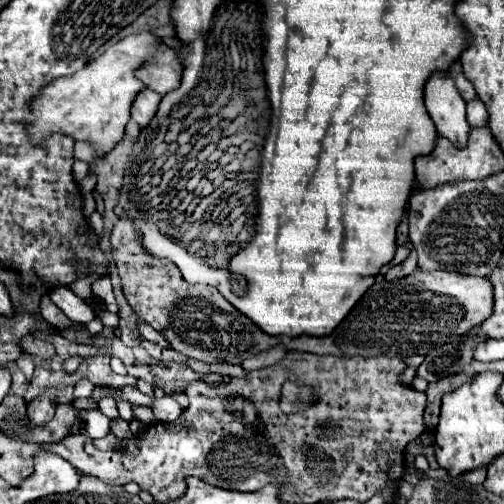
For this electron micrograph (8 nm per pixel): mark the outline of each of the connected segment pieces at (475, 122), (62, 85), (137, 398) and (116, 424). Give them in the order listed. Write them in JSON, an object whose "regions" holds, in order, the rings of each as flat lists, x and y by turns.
{"regions":[[[479,99,467,103,467,121,471,127,485,127,487,125,487,109]],[[149,31,129,35,111,45,103,55,87,63,75,75,47,83,31,103,31,119,27,123,31,143,41,147,49,135,67,135,73,141,87,141,95,149,95,159,105,157,123,139,131,103,145,87,133,73,149,55,155,53,157,43,159,39]],[[125,385,125,387,111,387,111,391,115,391,115,395,109,395,113,399,123,399,127,403,135,405,143,405,143,407,153,407,153,397,143,395,135,385]],[[120,417,111,421,110,428,111,432,119,439,130,438,133,436,129,427,129,422]]]}

